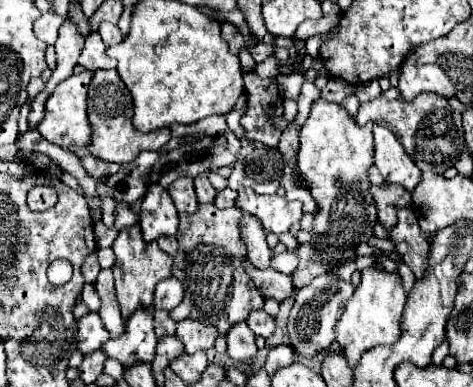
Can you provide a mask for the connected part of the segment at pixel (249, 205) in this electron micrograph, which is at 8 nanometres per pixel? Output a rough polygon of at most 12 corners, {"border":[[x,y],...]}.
{"border":[[240,188],[236,206],[274,234],[302,218],[302,202]]}

